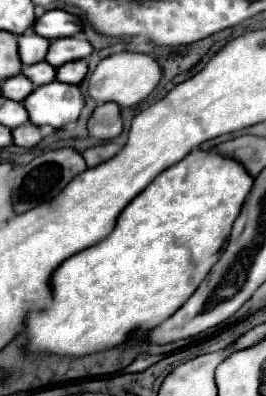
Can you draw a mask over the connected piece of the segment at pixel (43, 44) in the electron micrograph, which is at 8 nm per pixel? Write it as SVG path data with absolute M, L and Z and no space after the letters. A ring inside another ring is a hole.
M25 33L19 37L19 55L23 65L41 63L49 51L49 41L37 33Z

